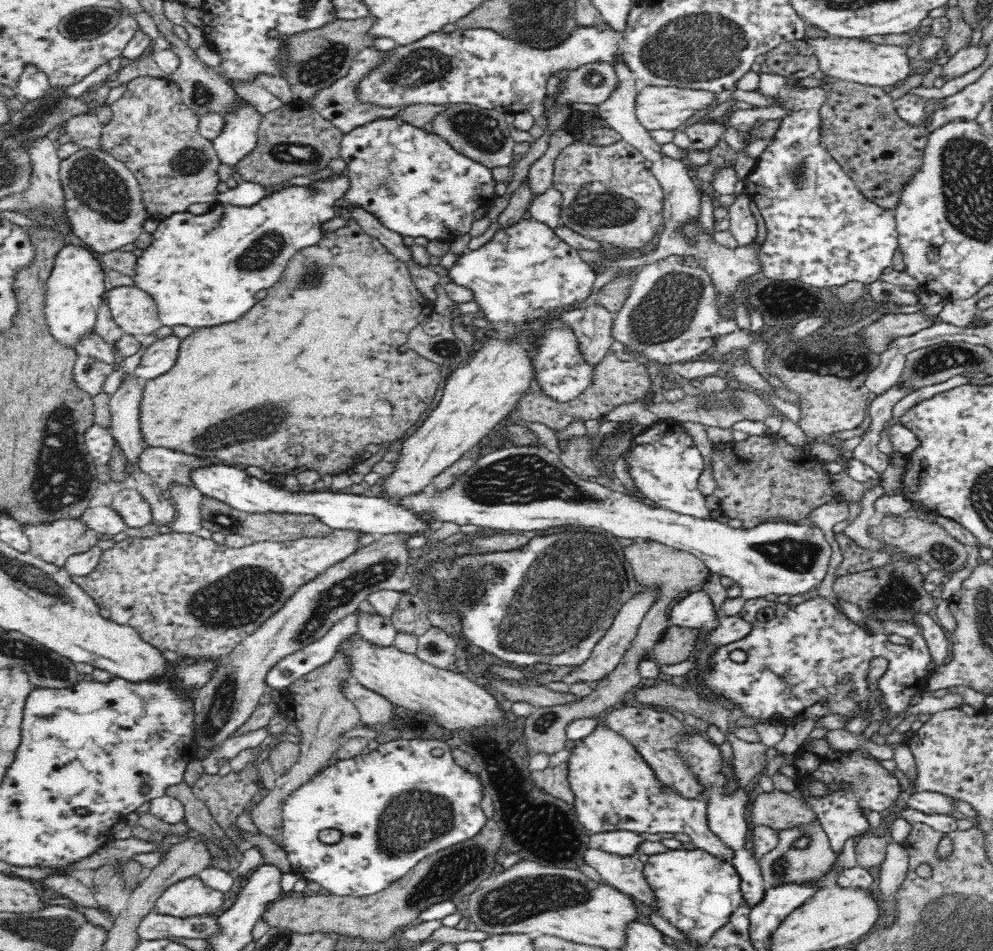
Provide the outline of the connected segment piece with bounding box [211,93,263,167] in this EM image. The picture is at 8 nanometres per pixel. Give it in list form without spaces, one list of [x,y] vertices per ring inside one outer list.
[[[236,93],[234,95],[236,98],[228,104],[226,114],[222,115],[224,126],[221,133],[211,140],[221,162],[229,167],[238,164],[244,156],[256,148],[259,126],[263,117],[250,102],[246,102]]]

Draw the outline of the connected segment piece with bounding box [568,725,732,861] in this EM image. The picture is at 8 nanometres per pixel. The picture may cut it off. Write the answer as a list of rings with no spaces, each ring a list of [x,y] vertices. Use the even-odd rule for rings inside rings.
[[[598,725],[591,735],[578,742],[571,750],[568,768],[578,821],[587,831],[686,834],[696,848],[731,860],[730,849],[708,827],[706,800],[684,798],[675,788],[664,784],[631,742],[608,727]]]

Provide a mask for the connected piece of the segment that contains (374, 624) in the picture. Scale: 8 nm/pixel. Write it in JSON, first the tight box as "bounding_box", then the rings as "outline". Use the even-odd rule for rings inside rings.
{"bounding_box":[358,612,396,647],"outline":[[[361,612],[358,617],[358,636],[374,646],[387,647],[394,644],[396,627],[390,617],[384,615]]]}

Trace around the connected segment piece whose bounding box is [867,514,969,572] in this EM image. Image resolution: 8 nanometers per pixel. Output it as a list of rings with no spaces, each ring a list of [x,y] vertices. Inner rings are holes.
[[[886,515],[879,525],[867,526],[867,535],[877,545],[897,547],[908,556],[927,562],[932,569],[956,572],[967,563],[969,547],[946,532],[938,523],[930,523],[912,515]]]

